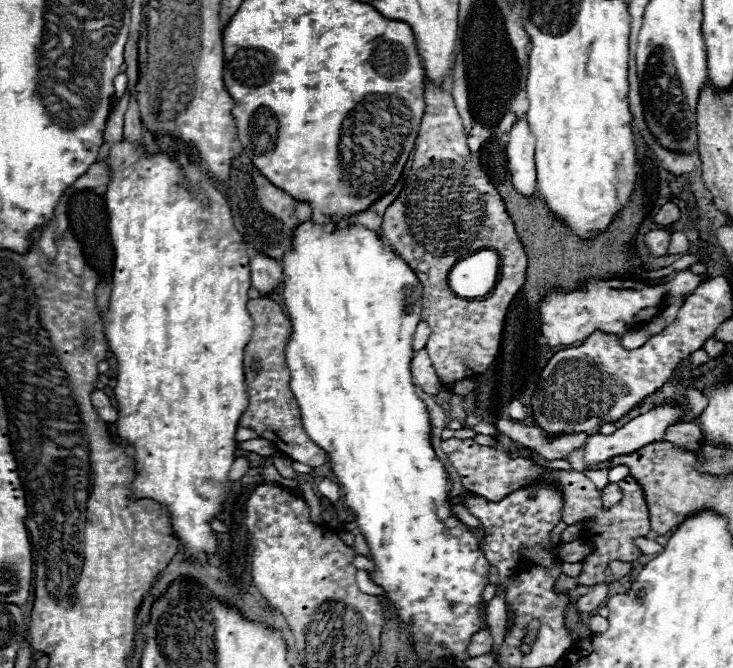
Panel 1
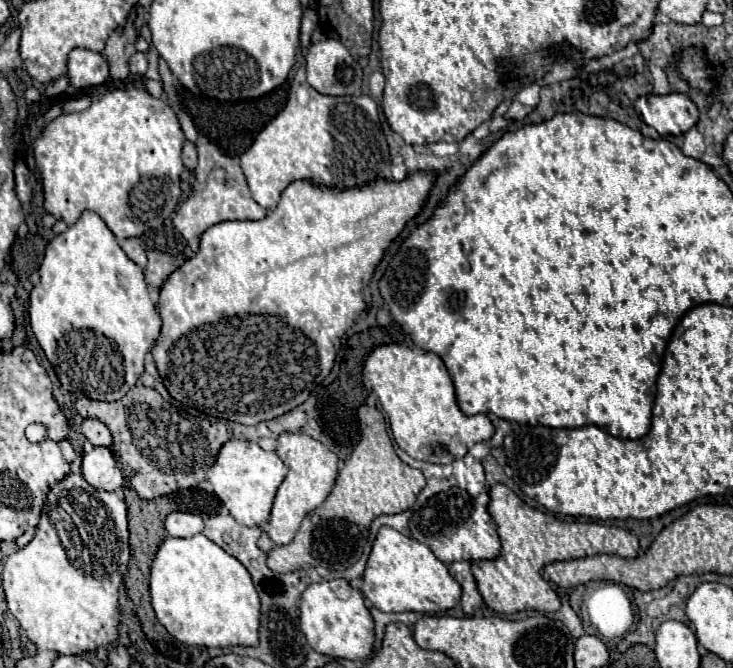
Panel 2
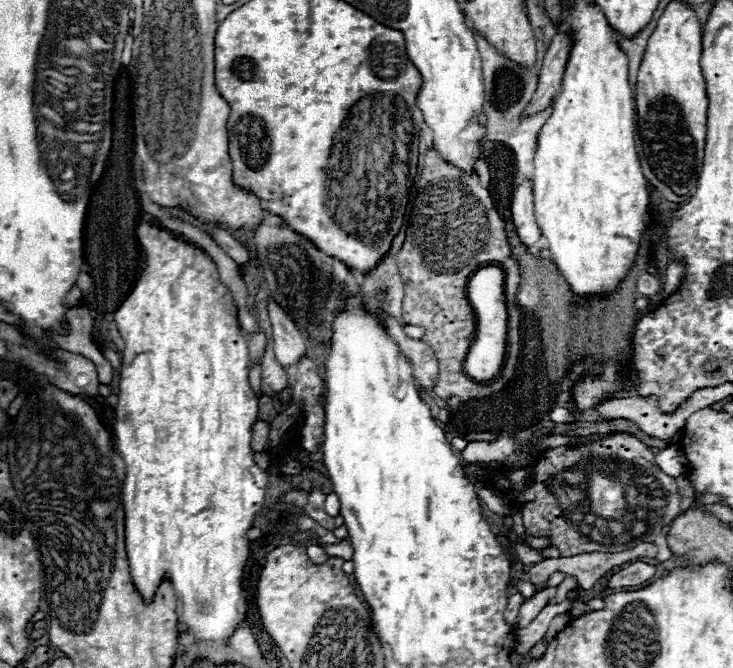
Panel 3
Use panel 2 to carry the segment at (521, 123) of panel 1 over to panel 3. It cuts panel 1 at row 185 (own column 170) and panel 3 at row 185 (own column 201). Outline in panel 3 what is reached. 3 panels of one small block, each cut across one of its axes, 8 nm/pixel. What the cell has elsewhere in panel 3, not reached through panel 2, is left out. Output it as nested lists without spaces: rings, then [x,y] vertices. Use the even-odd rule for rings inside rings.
[[[524,180],[522,184],[516,186],[512,194],[512,222],[516,226],[516,232],[520,240],[526,246],[532,246],[540,238],[540,228],[534,216],[534,200],[532,200],[532,182]]]

